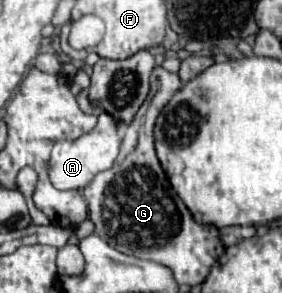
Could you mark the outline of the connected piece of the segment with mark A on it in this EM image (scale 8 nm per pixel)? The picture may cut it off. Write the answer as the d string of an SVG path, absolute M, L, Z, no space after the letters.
M101 113L95 129L75 141L57 141L51 153L49 177L53 187L57 189L83 189L97 173L111 169L119 153L119 137L117 137L117 121L111 115Z

